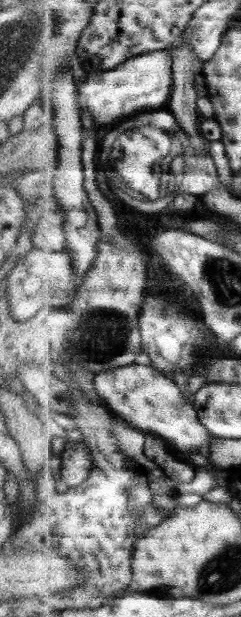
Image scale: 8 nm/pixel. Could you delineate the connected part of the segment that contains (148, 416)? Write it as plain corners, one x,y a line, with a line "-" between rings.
133,363
126,367
101,372
94,380
98,396
126,424
146,434
159,435
175,447
179,455
184,456
186,454
195,454
196,452
203,456
208,456
208,444
213,436
202,421
199,420
198,409
194,407
194,403
185,400
185,396
181,395
183,394
181,388
173,382
170,375
156,369
152,365
144,366
143,364

